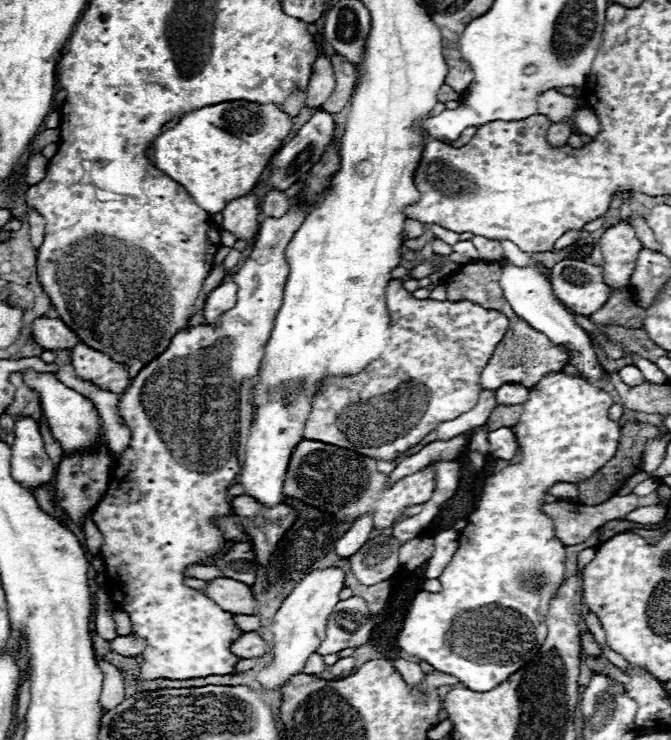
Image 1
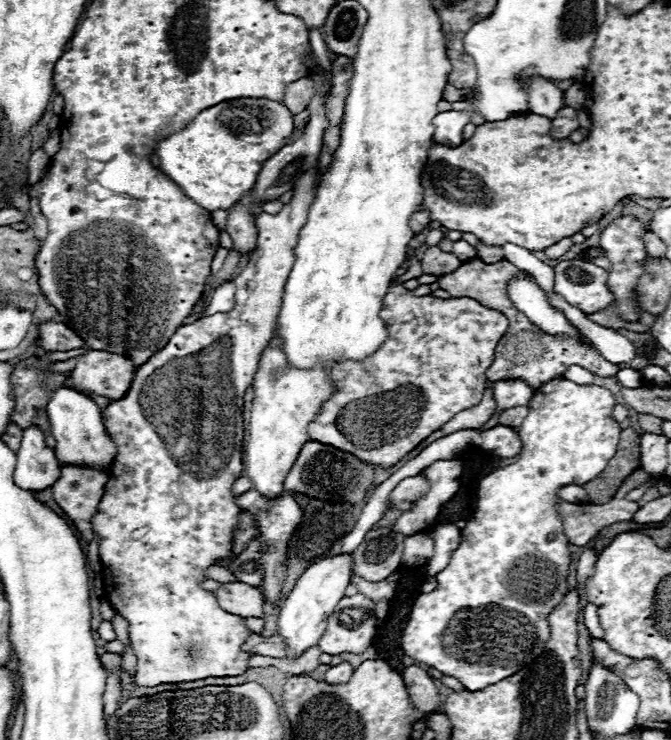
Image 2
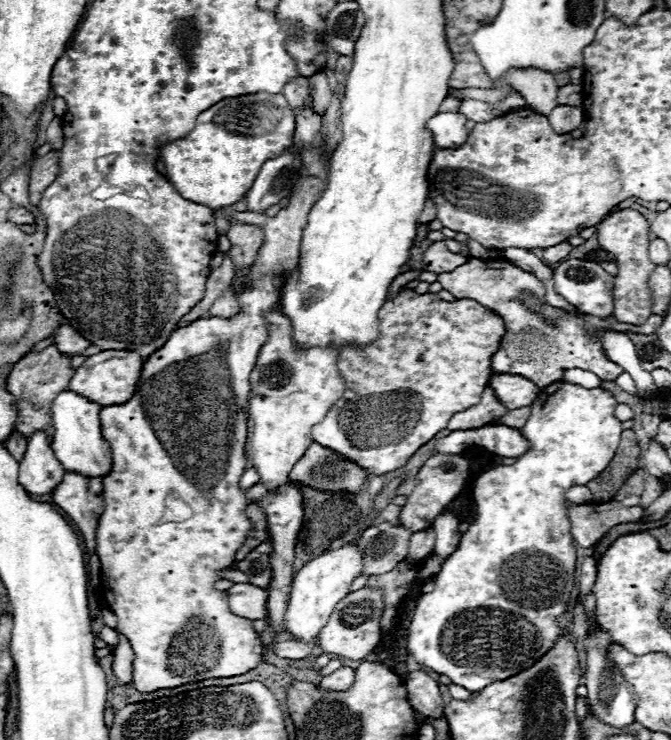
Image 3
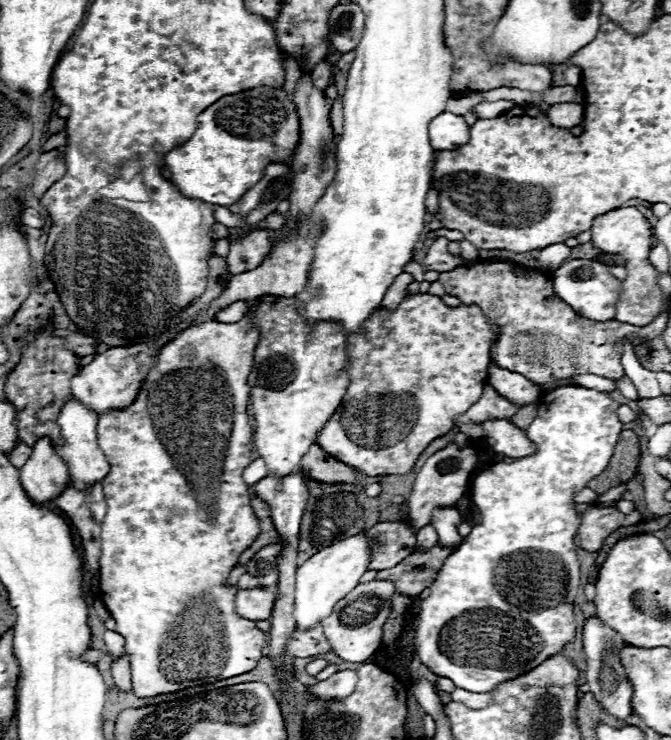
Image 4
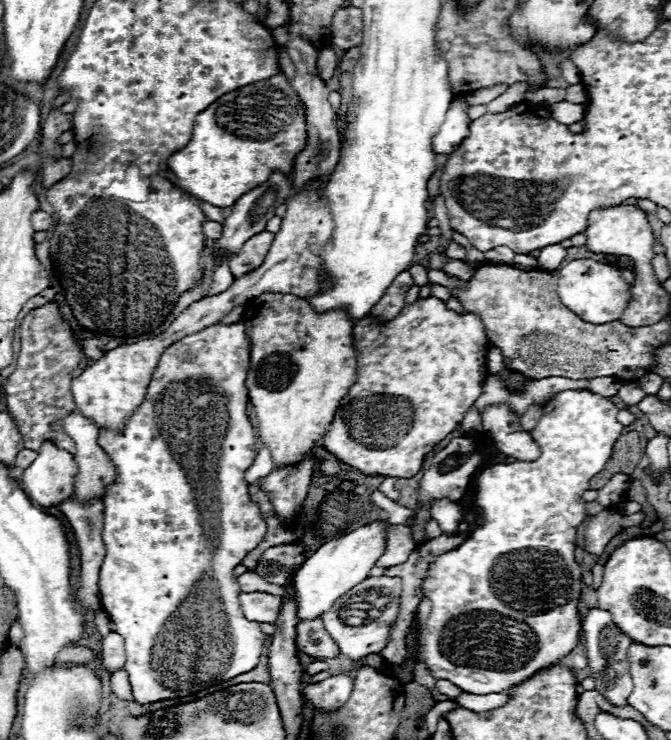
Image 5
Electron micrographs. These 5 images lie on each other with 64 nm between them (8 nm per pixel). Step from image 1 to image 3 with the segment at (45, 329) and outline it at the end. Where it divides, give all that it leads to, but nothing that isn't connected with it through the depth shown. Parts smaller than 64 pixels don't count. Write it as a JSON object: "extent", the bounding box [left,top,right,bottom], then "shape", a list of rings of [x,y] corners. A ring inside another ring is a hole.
{"extent":[50,326,90,354],"shape":[[[60,326],[50,334],[50,340],[56,344],[56,348],[62,354],[78,354],[90,346],[86,338],[82,338],[74,328],[70,326]]]}

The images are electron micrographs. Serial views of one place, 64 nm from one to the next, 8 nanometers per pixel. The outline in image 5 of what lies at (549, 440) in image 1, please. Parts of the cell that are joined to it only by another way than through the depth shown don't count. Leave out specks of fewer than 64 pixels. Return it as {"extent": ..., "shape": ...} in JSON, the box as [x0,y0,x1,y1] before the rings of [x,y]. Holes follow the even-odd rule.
{"extent":[424,390,624,694],"shape":[[[562,390],[542,406],[542,418],[530,430],[542,454],[532,462],[496,464],[478,474],[476,504],[484,514],[484,524],[456,550],[442,554],[424,580],[424,594],[432,604],[424,630],[424,664],[434,678],[450,680],[468,694],[504,692],[544,666],[558,662],[578,644],[582,574],[574,558],[576,530],[586,518],[582,494],[590,488],[588,482],[604,470],[612,446],[622,434],[624,426],[616,420],[616,414],[618,406],[604,396],[590,390]]]}

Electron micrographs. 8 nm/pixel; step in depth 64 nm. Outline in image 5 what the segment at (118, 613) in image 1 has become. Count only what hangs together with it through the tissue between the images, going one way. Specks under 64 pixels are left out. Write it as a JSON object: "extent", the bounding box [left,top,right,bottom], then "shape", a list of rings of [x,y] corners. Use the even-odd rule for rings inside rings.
{"extent":[110,668,132,700],"shape":[[[124,668],[116,670],[110,676],[110,688],[112,692],[122,698],[122,700],[132,700],[132,690],[130,690],[130,680],[128,680],[128,672]]]}

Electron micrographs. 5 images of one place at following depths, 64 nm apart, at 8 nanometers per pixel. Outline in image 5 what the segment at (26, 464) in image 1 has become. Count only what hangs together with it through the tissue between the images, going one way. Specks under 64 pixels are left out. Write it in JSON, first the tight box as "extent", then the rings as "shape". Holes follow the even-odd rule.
{"extent":[20,442,76,508],"shape":[[[44,442],[36,460],[22,472],[20,482],[28,498],[44,508],[56,506],[74,494],[76,466],[66,450]]]}

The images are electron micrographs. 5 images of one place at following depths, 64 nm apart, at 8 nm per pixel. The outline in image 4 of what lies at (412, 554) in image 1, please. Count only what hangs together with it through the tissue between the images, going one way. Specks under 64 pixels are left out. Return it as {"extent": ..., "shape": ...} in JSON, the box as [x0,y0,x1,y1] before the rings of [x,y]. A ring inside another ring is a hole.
{"extent":[414,526,438,552],"shape":[[[424,526],[422,530],[416,532],[416,544],[414,544],[414,552],[426,552],[430,550],[434,544],[438,542],[438,534],[434,530],[434,526]]]}

